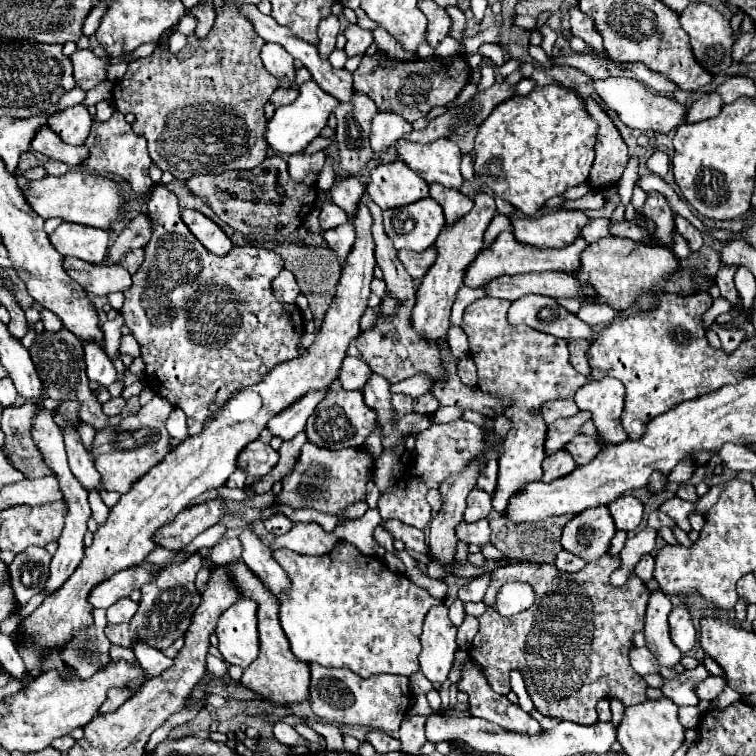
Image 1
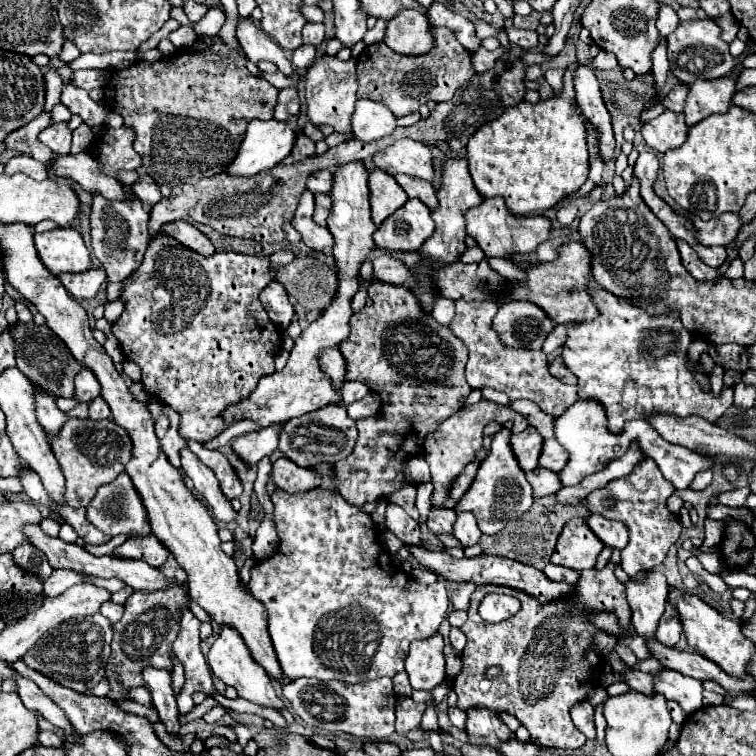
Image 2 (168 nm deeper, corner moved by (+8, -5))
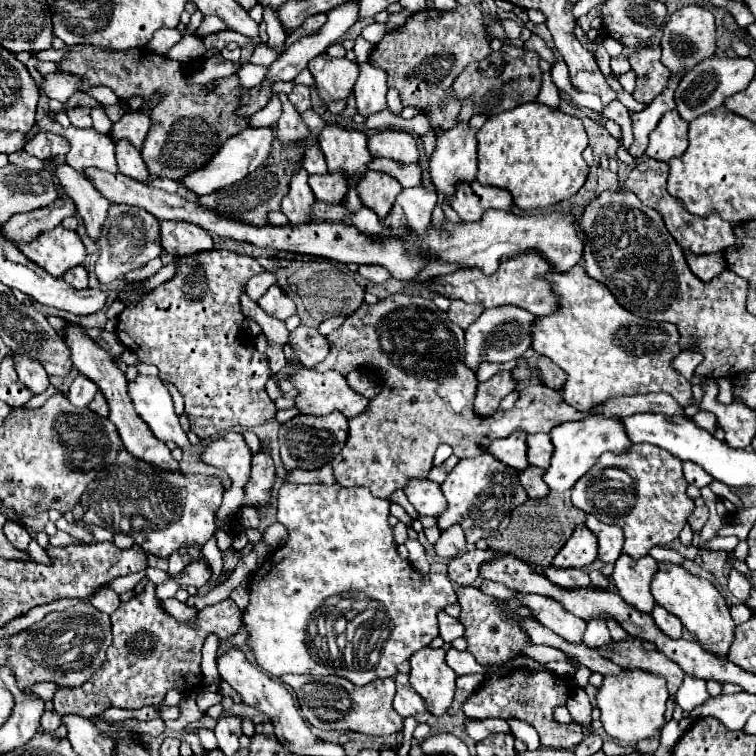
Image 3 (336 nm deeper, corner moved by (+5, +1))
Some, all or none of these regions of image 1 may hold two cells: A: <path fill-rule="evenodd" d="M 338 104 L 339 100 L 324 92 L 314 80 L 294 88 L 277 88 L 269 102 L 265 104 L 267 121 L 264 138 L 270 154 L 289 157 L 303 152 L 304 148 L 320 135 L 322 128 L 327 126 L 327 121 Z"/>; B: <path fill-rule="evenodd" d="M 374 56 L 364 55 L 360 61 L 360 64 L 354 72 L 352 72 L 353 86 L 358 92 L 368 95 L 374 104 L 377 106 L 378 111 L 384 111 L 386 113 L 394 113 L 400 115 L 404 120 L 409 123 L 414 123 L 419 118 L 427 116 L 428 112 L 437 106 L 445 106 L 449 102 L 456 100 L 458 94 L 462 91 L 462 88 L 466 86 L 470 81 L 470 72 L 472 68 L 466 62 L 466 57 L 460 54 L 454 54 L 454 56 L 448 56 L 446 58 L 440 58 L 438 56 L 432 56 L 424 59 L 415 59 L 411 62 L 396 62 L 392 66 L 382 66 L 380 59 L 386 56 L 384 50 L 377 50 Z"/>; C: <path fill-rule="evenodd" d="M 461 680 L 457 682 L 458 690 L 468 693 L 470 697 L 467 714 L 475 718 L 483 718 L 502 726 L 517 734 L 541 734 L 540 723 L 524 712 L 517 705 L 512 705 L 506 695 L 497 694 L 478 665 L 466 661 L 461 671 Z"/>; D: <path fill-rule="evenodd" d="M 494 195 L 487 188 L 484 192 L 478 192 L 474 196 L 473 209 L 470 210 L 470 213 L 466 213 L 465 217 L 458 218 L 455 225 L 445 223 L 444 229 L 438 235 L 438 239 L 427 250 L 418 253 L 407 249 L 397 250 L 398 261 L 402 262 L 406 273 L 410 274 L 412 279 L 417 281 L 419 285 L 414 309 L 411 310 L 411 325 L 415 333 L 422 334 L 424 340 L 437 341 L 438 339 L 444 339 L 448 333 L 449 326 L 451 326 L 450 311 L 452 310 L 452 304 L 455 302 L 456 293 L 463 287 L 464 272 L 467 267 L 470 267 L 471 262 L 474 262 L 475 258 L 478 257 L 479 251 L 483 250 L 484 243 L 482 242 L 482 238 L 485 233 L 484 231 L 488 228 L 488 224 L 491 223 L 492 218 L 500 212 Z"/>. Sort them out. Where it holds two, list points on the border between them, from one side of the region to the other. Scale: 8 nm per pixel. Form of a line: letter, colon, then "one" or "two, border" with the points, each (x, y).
A: two, border (297, 87), (298, 95), (295, 99), (292, 102), (280, 105), (267, 119)
B: one
C: one
D: two, border (433, 246), (436, 252), (435, 259), (422, 275), (419, 282)

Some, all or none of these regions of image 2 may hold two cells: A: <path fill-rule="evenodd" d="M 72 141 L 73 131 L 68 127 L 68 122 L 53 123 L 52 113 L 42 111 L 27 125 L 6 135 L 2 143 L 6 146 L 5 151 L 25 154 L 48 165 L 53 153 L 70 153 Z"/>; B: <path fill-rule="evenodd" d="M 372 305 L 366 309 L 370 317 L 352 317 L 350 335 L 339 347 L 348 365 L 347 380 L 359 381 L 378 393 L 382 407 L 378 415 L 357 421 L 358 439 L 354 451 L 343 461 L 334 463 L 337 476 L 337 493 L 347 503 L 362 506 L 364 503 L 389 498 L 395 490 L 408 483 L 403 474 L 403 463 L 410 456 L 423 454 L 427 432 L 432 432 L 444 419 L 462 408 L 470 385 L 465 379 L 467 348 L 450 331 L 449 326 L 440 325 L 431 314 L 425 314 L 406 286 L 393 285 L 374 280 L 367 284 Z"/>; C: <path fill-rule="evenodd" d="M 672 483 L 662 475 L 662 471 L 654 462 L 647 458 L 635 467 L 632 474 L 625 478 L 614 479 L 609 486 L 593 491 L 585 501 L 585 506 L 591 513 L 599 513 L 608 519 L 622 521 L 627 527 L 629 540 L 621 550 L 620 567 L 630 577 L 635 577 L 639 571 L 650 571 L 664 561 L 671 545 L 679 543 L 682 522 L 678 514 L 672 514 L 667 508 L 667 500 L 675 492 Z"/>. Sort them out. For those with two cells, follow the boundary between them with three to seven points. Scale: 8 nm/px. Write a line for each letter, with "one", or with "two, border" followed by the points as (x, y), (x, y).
A: two, border (53, 123), (46, 126), (37, 135), (37, 138), (53, 152)
B: one
C: one

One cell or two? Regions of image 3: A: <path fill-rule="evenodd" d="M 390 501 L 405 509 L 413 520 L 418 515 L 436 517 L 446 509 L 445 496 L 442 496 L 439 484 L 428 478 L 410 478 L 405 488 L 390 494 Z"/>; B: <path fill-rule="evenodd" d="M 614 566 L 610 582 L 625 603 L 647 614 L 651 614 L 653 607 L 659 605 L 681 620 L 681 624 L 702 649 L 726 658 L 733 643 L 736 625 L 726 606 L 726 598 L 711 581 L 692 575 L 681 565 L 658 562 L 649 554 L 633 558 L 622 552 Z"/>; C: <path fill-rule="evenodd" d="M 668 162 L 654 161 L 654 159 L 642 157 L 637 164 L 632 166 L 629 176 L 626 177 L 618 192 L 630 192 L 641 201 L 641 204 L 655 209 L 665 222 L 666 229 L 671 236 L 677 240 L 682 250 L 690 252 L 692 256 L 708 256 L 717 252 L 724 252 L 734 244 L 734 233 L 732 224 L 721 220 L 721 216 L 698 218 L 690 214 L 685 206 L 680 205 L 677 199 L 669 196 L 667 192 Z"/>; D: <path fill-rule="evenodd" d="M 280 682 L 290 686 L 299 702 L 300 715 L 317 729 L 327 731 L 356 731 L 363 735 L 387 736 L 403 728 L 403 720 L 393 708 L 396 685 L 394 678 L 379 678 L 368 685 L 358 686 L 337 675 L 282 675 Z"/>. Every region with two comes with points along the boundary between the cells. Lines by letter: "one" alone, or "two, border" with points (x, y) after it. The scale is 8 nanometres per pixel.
A: two, border (403, 489), (402, 491), (418, 514)
B: two, border (657, 561), (656, 570), (649, 581), (650, 594), (656, 604)
C: one
D: one

